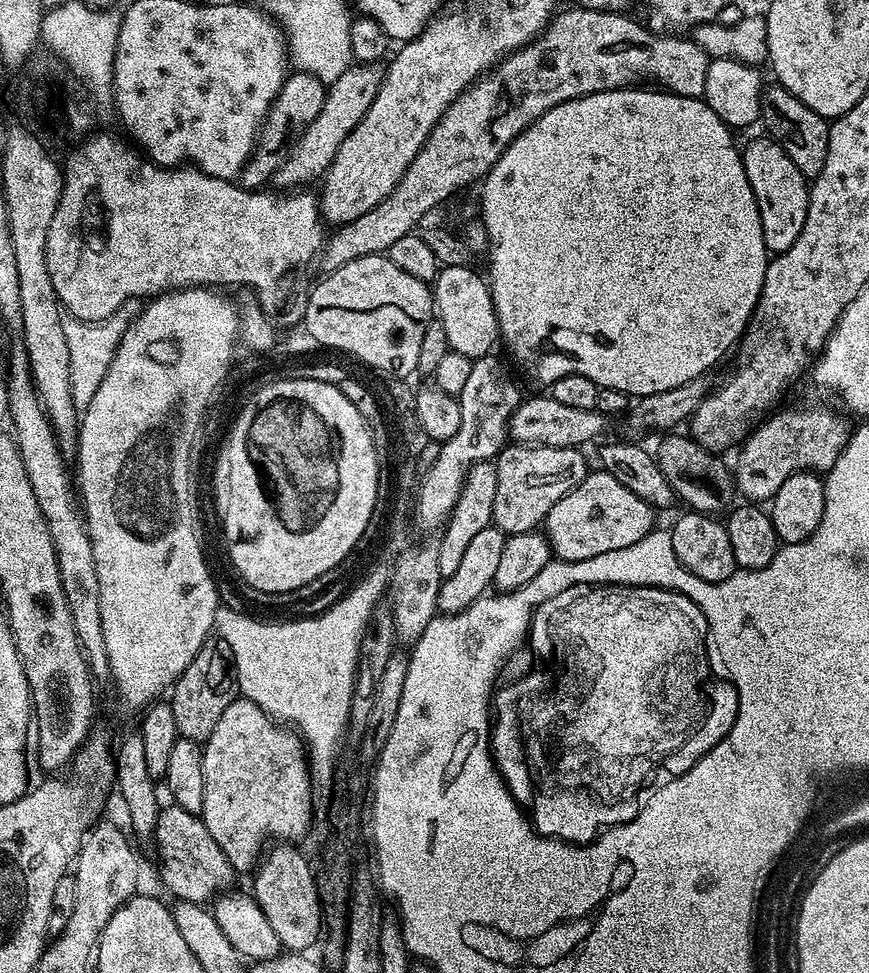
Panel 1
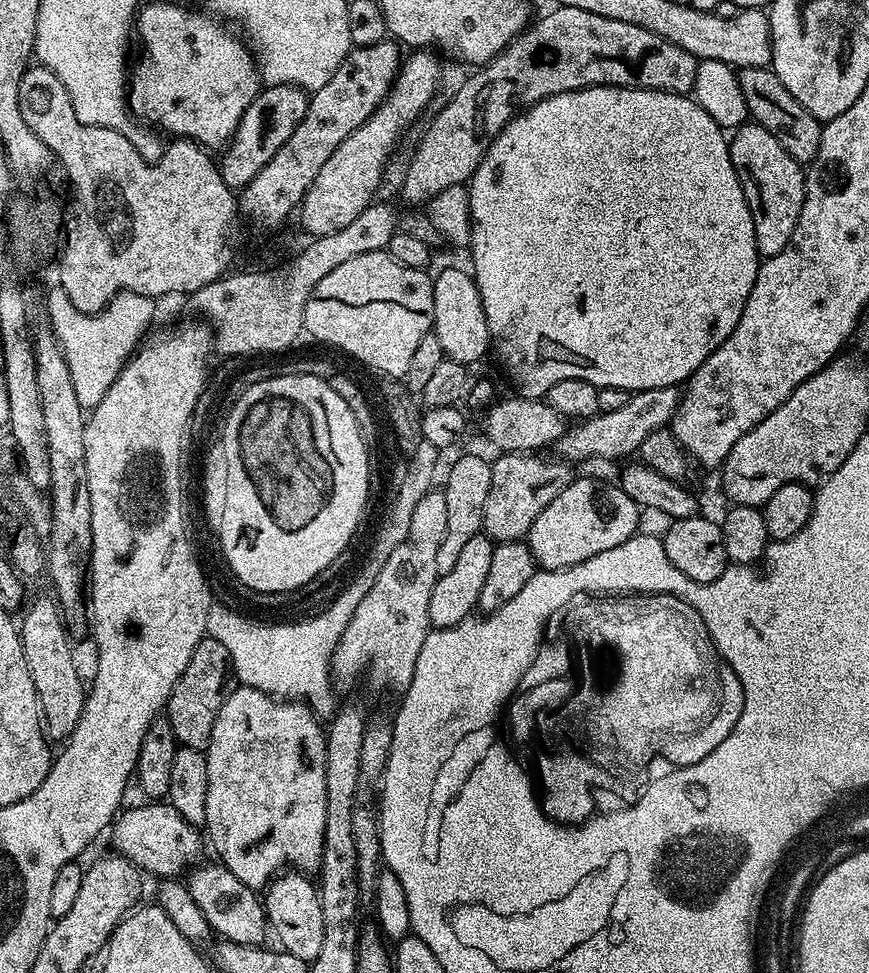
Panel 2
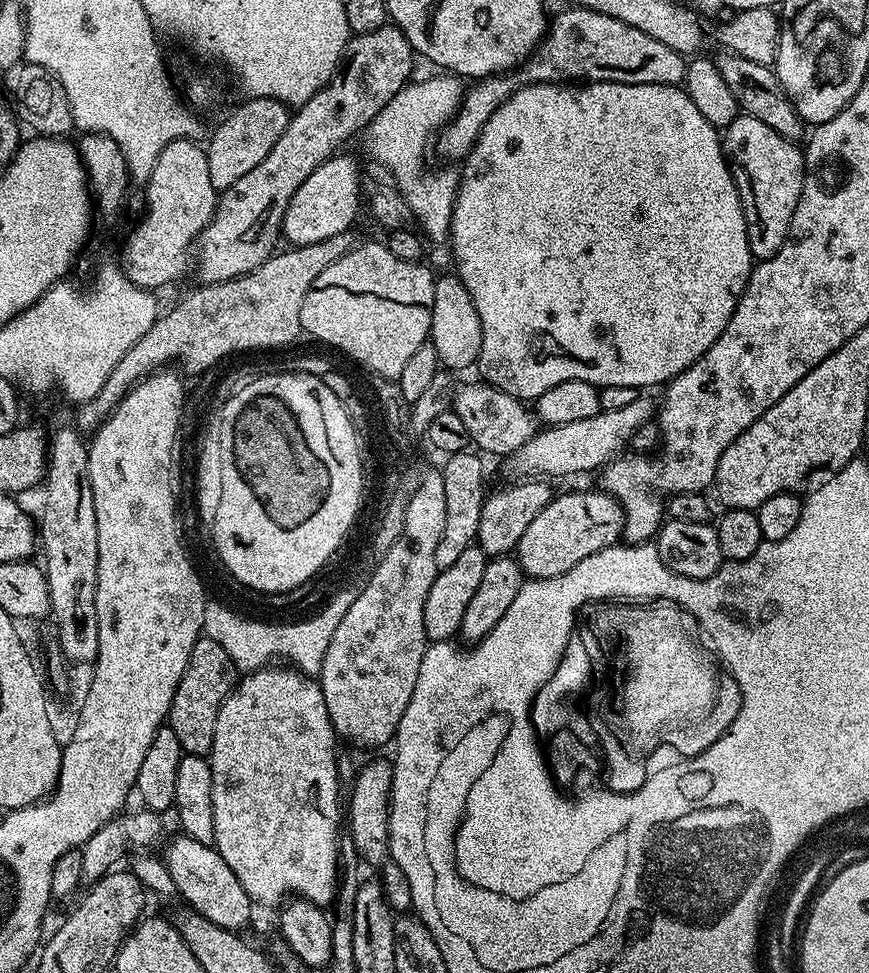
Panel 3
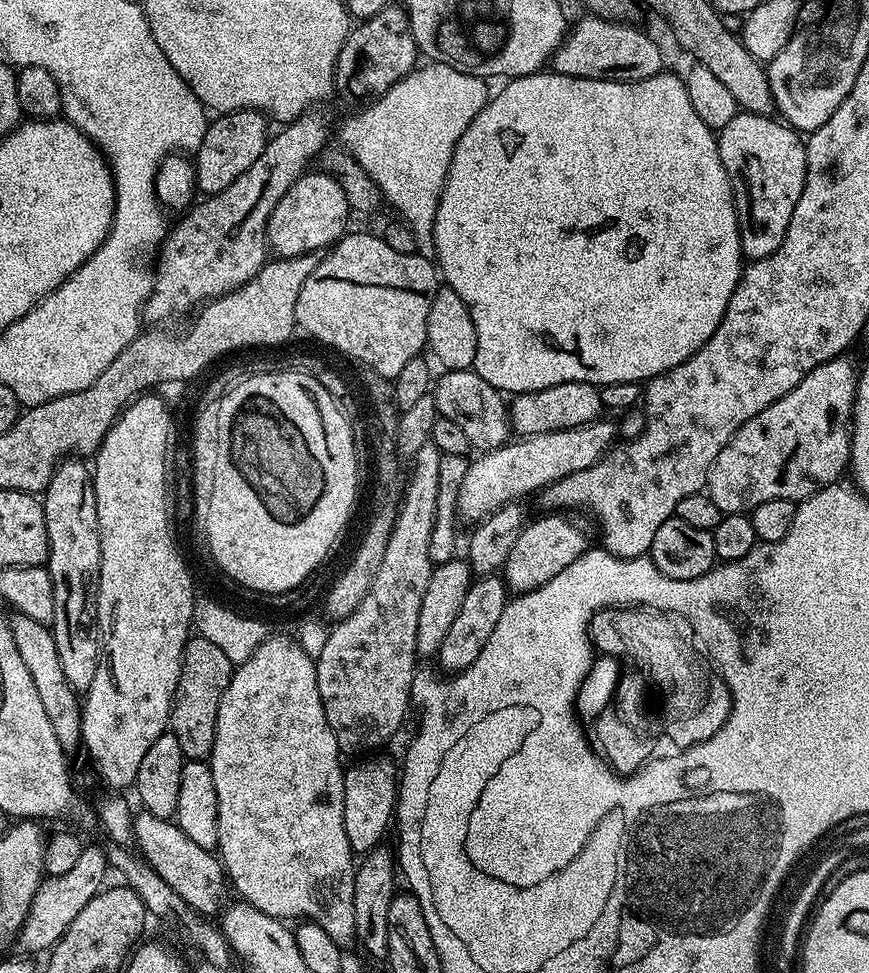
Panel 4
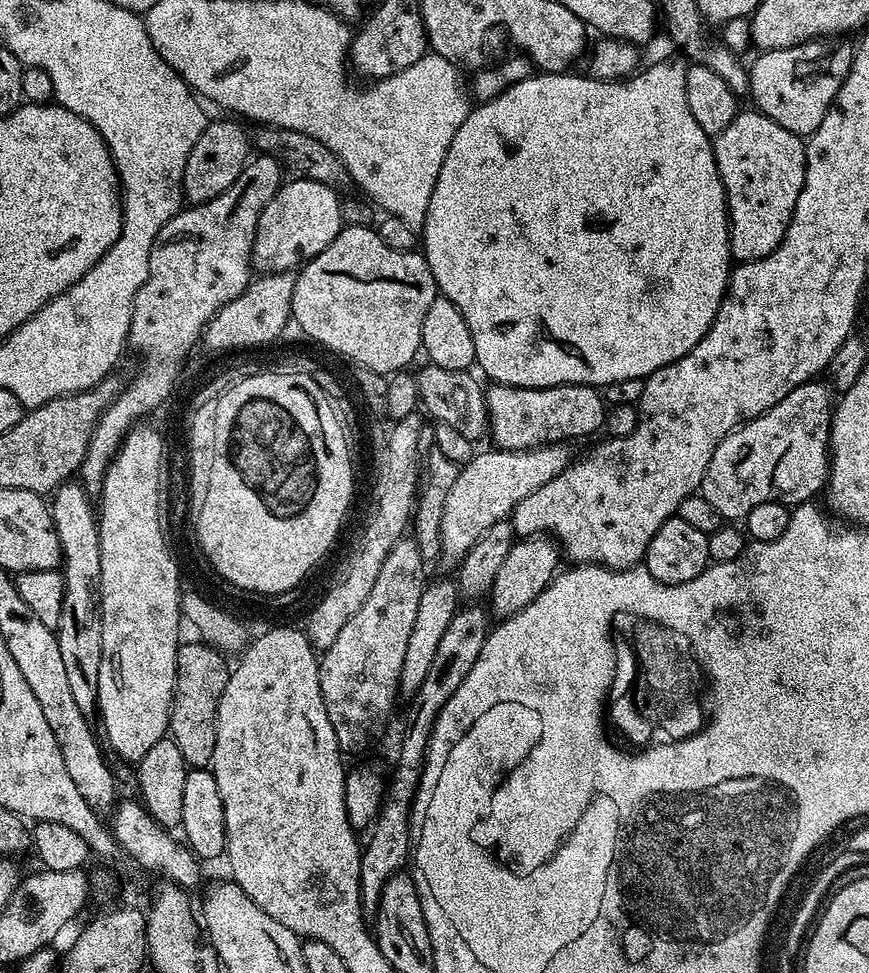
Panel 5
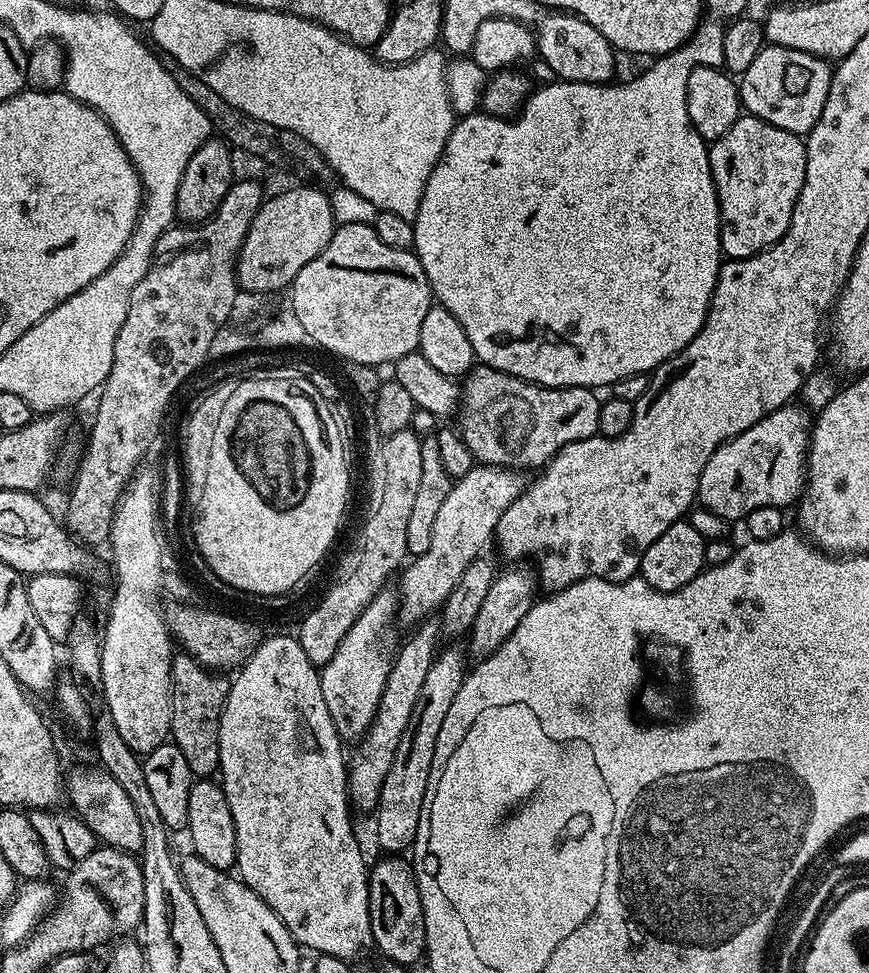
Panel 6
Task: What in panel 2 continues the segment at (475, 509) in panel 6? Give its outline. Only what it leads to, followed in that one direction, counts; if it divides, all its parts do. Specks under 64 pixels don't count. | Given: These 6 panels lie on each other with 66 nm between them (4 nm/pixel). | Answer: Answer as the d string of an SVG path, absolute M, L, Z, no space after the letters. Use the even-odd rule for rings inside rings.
M662 386L661 388L655 388L654 390L642 390L641 392L629 395L628 401L626 402L626 406L620 407L619 410L610 410L609 412L600 412L597 415L594 415L590 417L588 420L582 420L578 423L575 423L572 427L569 427L567 431L565 431L565 434L563 438L561 438L560 441L558 441L558 449L560 448L559 455L563 457L565 461L568 462L577 462L576 460L592 460L597 456L600 460L620 460L623 461L625 458L623 456L628 456L631 454L639 453L640 447L642 446L644 439L647 435L653 434L654 431L658 430L659 428L667 428L672 423L672 419L674 418L674 414L677 412L678 409L680 409L680 397L682 395L681 389L677 386Z

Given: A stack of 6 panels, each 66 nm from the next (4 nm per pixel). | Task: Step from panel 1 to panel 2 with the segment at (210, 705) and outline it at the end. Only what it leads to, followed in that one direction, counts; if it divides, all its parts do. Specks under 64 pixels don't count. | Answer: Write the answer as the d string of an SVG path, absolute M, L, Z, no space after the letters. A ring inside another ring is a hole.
M211 634L205 635L198 642L194 654L190 654L190 662L186 662L186 670L182 670L182 678L178 678L166 705L166 719L174 730L177 745L207 749L214 722L218 718L218 710L222 710L233 687L230 650L226 650L226 646L222 646L222 642L215 640Z

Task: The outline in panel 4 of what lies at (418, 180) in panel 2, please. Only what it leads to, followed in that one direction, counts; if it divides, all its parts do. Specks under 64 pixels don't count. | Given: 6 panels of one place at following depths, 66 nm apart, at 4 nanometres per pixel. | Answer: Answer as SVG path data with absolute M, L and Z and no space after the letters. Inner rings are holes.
M584 14L580 21L573 23L568 29L568 35L558 46L550 61L551 71L560 72L563 76L577 76L591 80L641 80L665 71L664 56L660 48L644 32L631 28L628 22L603 20L600 16Z

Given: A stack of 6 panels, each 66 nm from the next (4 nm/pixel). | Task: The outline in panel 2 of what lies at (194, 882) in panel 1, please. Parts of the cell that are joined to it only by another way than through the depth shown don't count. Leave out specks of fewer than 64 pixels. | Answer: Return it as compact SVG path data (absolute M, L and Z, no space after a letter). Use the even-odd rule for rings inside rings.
M143 803L137 808L125 807L117 815L110 828L112 844L116 847L113 849L145 873L153 872L156 878L176 878L180 876L179 872L187 873L190 866L201 859L200 851L206 848L201 829L186 822L170 803Z

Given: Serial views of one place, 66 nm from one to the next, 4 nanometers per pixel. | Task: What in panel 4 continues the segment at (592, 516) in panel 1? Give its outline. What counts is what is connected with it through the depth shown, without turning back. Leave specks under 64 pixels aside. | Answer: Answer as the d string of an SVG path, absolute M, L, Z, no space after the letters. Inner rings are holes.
M544 514L537 520L529 519L524 525L522 534L518 534L518 542L510 549L510 558L506 558L502 575L504 583L513 593L521 594L530 590L538 590L538 586L546 586L550 578L562 574L570 562L574 562L583 552L588 551L588 536L571 520L568 514Z

